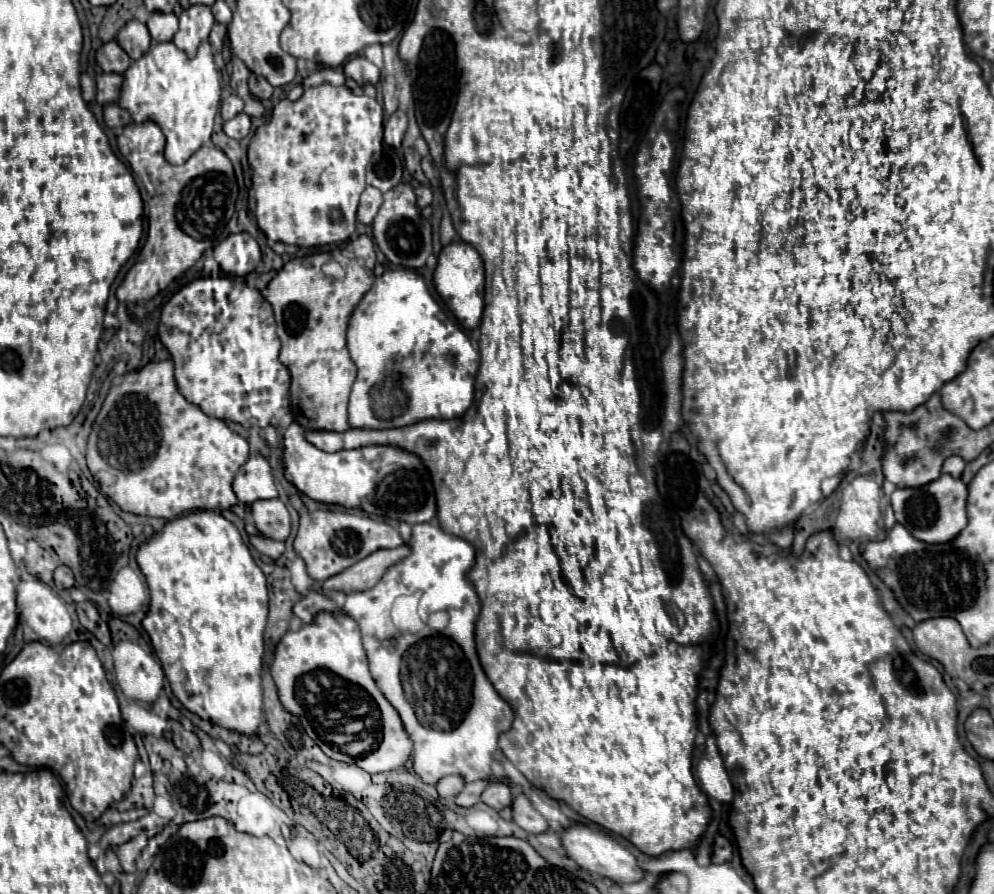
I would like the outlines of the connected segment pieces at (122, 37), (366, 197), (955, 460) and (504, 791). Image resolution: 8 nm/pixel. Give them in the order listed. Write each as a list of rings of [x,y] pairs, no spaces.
[[[132,20],[132,22],[128,22],[128,24],[120,30],[120,34],[116,36],[116,42],[120,42],[122,50],[124,50],[132,60],[138,60],[138,58],[142,58],[142,56],[148,52],[152,38],[150,38],[150,34],[148,34],[146,24],[142,24],[142,22],[138,22],[138,20]]]
[[[366,186],[366,190],[360,196],[360,206],[358,206],[358,222],[360,224],[370,224],[382,204],[382,192],[376,190],[374,186]]]
[[[952,456],[952,458],[946,458],[946,460],[944,460],[942,472],[950,474],[952,478],[960,478],[960,474],[962,474],[964,466],[966,466],[966,462],[964,462],[960,456]]]
[[[490,782],[486,786],[486,790],[482,792],[480,800],[494,810],[502,810],[512,802],[512,794],[510,794],[510,788],[504,782]]]

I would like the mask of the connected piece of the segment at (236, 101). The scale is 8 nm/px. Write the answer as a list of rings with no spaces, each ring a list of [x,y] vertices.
[[[230,94],[230,96],[224,98],[220,114],[222,114],[224,120],[230,120],[230,118],[234,118],[236,114],[240,114],[242,110],[244,110],[244,100],[242,100],[238,94]]]

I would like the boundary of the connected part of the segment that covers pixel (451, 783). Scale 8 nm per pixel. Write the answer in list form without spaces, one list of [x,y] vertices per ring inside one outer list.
[[[444,776],[440,778],[440,782],[436,784],[438,796],[440,798],[452,798],[456,796],[460,790],[464,788],[464,780],[460,776]]]

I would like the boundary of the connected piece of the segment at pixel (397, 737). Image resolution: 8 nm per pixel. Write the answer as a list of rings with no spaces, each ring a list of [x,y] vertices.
[[[346,612],[316,614],[314,622],[300,632],[288,632],[276,646],[274,662],[270,666],[272,680],[278,688],[280,704],[286,712],[298,716],[304,732],[316,742],[316,746],[334,760],[350,762],[366,772],[396,770],[406,764],[412,754],[412,742],[402,728],[402,720],[392,704],[378,690],[368,670],[368,658],[362,648],[362,638],[356,622]]]

